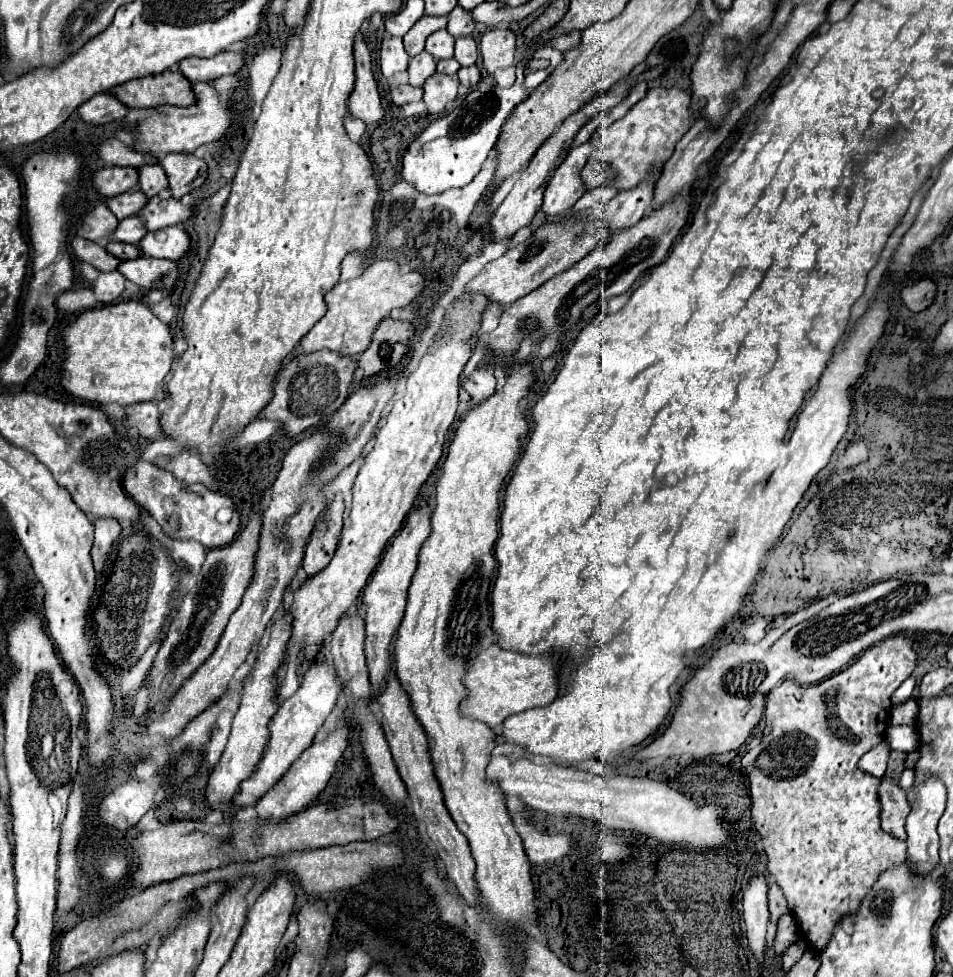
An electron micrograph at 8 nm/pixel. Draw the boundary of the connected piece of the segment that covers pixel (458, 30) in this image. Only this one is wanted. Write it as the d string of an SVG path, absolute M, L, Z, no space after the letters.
M456 5L452 9L452 13L448 15L448 33L452 33L454 37L464 37L464 35L472 35L474 33L474 21L472 15L462 9L460 5Z

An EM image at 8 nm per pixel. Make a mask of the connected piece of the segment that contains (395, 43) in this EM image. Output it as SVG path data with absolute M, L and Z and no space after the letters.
M386 37L382 41L380 49L380 67L386 79L390 79L394 73L408 69L408 53L404 51L402 37Z

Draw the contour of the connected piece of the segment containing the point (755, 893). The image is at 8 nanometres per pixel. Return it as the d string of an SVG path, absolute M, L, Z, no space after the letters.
M752 875L744 893L744 923L748 929L748 945L758 961L764 959L766 949L766 923L768 923L768 883L764 875Z

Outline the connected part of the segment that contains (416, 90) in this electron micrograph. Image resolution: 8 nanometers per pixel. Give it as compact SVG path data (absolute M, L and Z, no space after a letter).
M400 85L400 87L392 87L392 101L396 105L406 105L410 101L420 101L422 99L422 89L420 87L412 87L412 85Z

